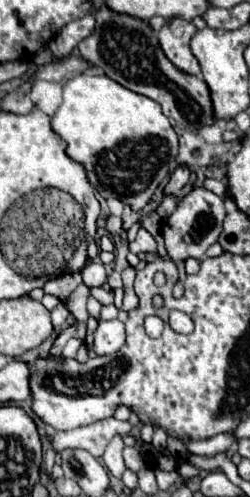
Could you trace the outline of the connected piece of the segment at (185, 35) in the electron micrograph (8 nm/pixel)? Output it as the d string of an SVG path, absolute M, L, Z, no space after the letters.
M175 18L175 20L167 22L157 32L157 38L159 38L161 48L167 54L167 58L179 70L183 70L187 74L193 74L193 76L199 76L201 74L199 62L197 62L197 58L193 56L193 52L189 48L189 40L195 36L195 32L197 32L197 28L195 28L193 22Z

